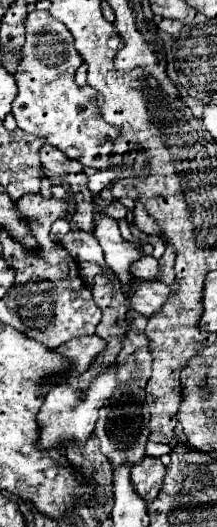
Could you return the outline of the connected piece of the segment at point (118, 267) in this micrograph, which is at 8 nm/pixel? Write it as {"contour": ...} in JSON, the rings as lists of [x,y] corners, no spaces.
{"contour":[[[96,214],[96,230],[94,230],[94,236],[102,244],[102,250],[104,250],[104,256],[106,256],[106,264],[122,280],[122,286],[130,284],[130,280],[134,280],[130,268],[132,268],[132,264],[136,260],[140,260],[142,250],[136,244],[126,242],[120,236],[118,222],[116,220],[106,218],[102,214]]]}

